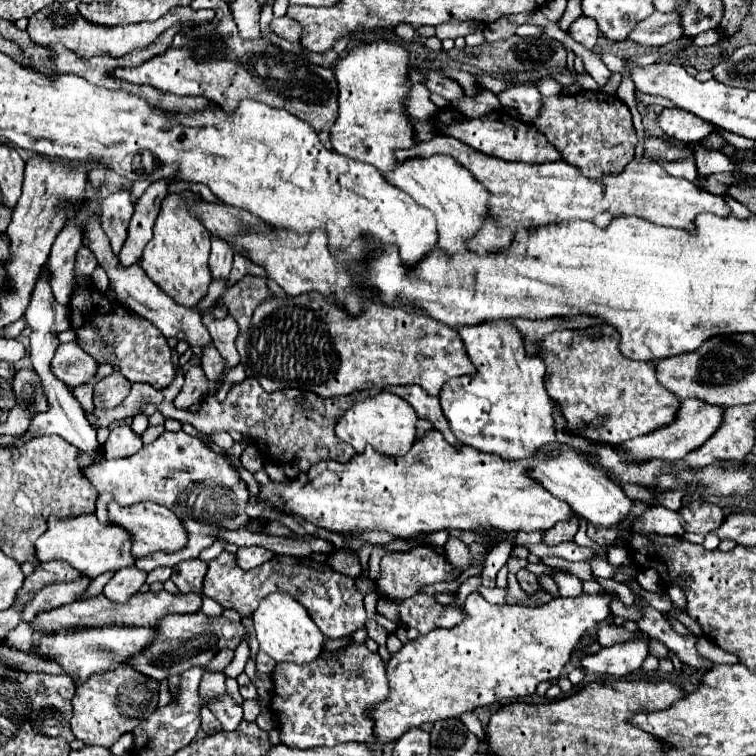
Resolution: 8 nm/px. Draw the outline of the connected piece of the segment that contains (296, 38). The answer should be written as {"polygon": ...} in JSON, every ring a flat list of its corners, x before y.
{"polygon":[[288,16,274,18,272,24,270,24,270,28,272,28,278,36,286,38,288,42,300,42,300,40,302,40,302,26,300,26,296,20,288,18]]}

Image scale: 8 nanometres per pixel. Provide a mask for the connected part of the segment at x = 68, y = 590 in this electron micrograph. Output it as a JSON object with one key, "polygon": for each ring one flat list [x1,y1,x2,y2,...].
{"polygon":[[84,576,80,582,66,582,66,584,46,586,30,602,26,602,22,606,22,610,20,610,22,620,34,620,36,614,40,614,40,612,48,612,52,608,74,602,86,590,88,584,90,584,90,578]]}

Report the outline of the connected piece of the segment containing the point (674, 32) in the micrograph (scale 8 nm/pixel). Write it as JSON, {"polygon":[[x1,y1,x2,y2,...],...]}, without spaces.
{"polygon":[[680,10,654,12,646,20,638,22,636,30,632,30,630,34,630,38,642,46,664,46,668,42,680,40,682,36,684,30]]}

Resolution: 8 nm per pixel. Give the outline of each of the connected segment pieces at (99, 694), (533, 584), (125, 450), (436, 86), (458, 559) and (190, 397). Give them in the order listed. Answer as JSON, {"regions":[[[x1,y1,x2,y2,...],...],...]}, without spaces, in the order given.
{"regions":[[[120,666,104,674,94,674,76,688,76,696,72,698,72,734,86,744,110,748,124,732,132,732,156,710,158,692,160,682,138,672,132,666]],[[526,568,520,570,520,572,516,574,516,578,518,578,522,590,526,590,526,592,536,592,536,590,540,590,540,586,538,586,538,578,536,578,532,572,528,572]],[[118,424,110,430,110,438,104,444,106,458,126,458,142,448,142,436,132,430,130,424]],[[432,70,426,72,426,78,428,78,426,86,430,88,430,92,446,98,448,102,458,102,458,100,464,98,464,90,462,90,462,86,458,82,450,80,450,78,446,78,446,76,438,74,438,72,432,72]],[[450,536,450,540,446,542,444,546,446,550,446,556,448,560,454,562,454,566,460,566,462,570,466,570,470,566,470,554,468,554,468,546,460,540,460,538,454,538]],[[192,366,184,376,184,386,182,386,180,394,174,398,174,406,180,410,186,410,192,404,204,402,206,396,208,396,208,388,206,388,204,372,200,366]]]}

